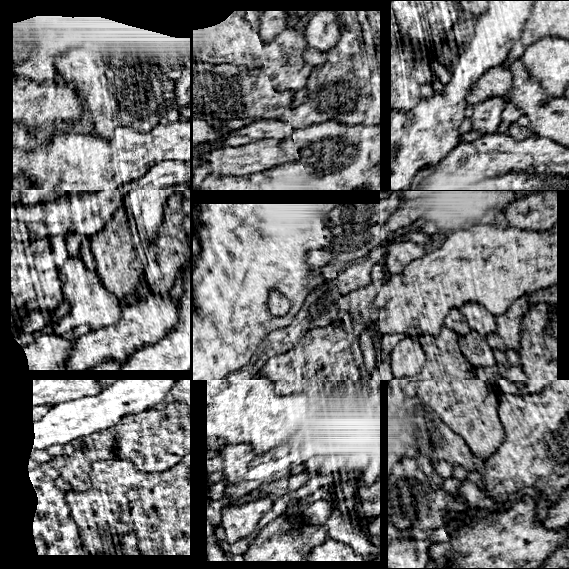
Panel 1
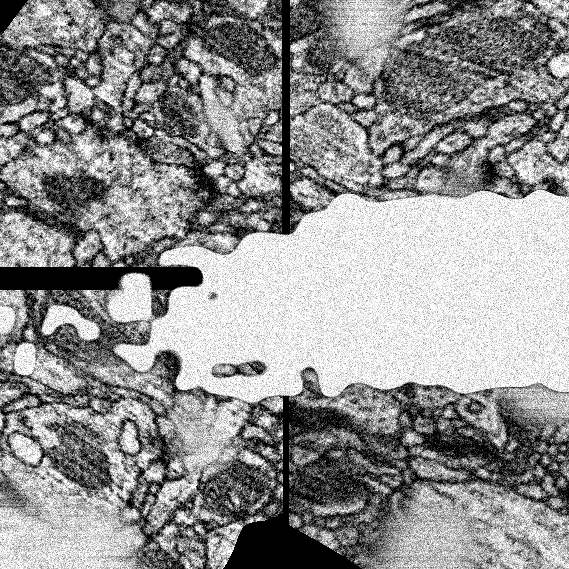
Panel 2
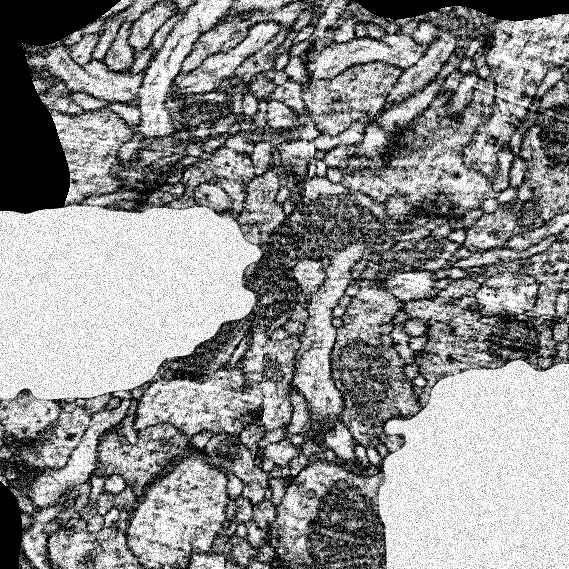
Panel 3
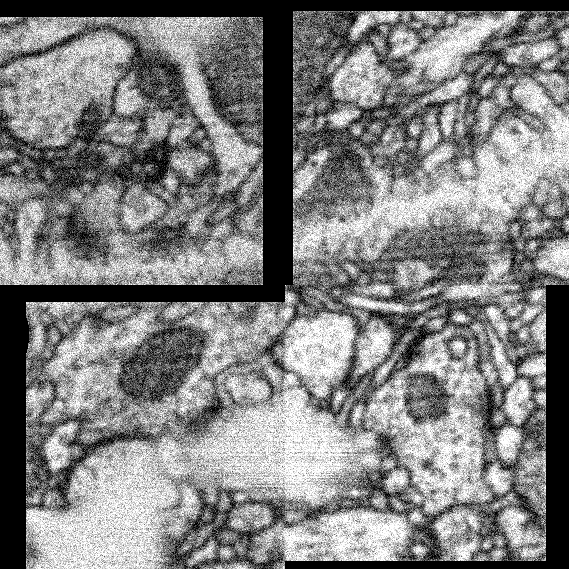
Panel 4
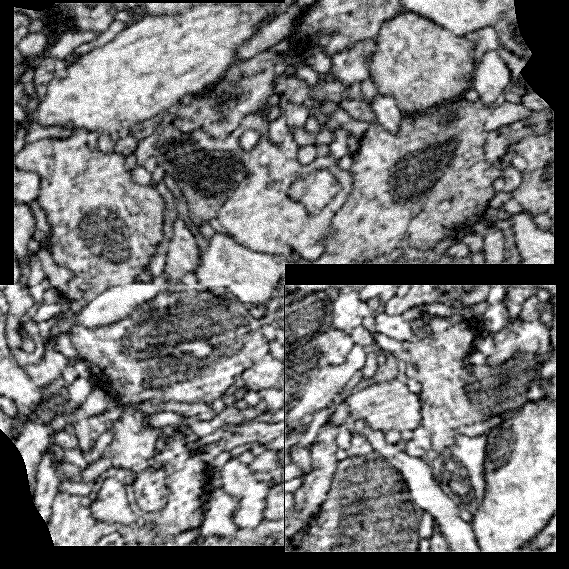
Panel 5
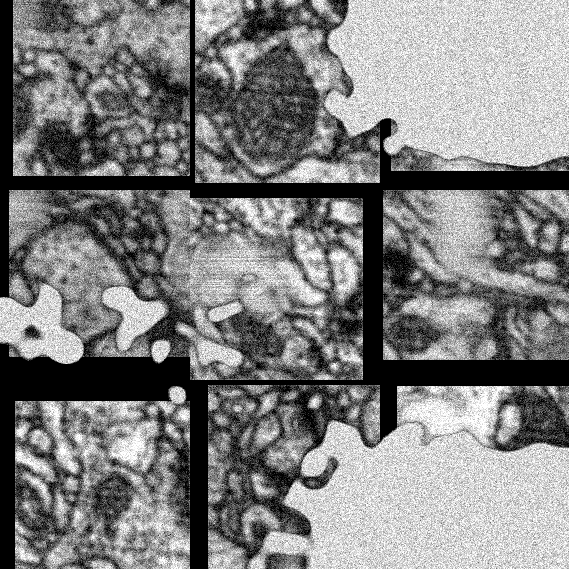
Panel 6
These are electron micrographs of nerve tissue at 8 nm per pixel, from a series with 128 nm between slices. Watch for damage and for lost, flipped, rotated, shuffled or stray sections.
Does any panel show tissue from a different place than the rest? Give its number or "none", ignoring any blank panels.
1

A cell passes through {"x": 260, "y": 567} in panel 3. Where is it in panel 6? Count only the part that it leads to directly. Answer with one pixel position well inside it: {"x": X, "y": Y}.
{"x": 375, "y": 143}

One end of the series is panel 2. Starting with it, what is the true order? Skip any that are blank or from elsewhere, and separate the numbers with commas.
2, 5, 4, 6, 3

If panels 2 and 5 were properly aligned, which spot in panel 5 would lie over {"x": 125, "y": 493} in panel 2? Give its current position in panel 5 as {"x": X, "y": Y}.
{"x": 53, "y": 245}

